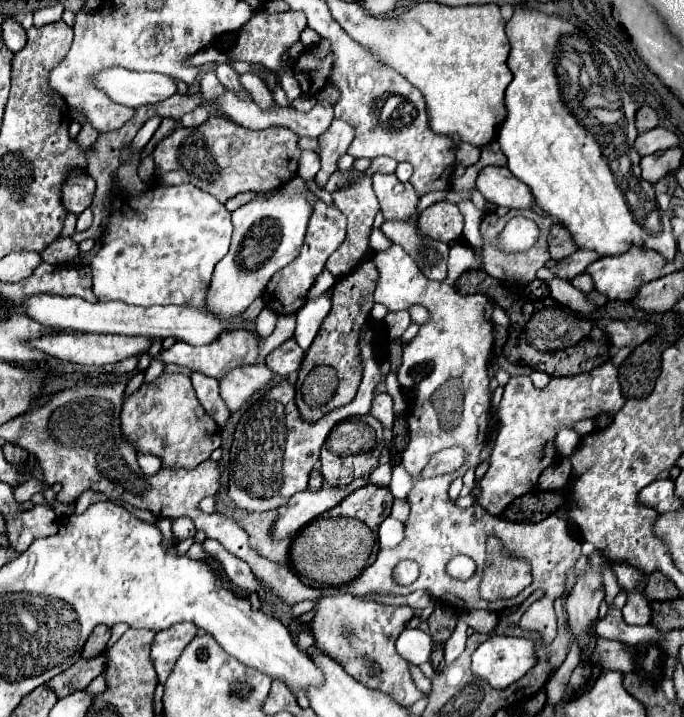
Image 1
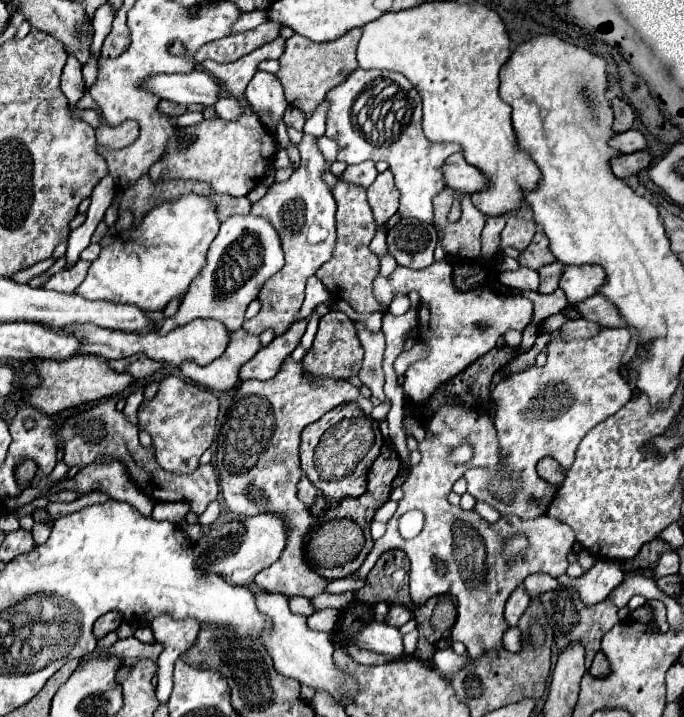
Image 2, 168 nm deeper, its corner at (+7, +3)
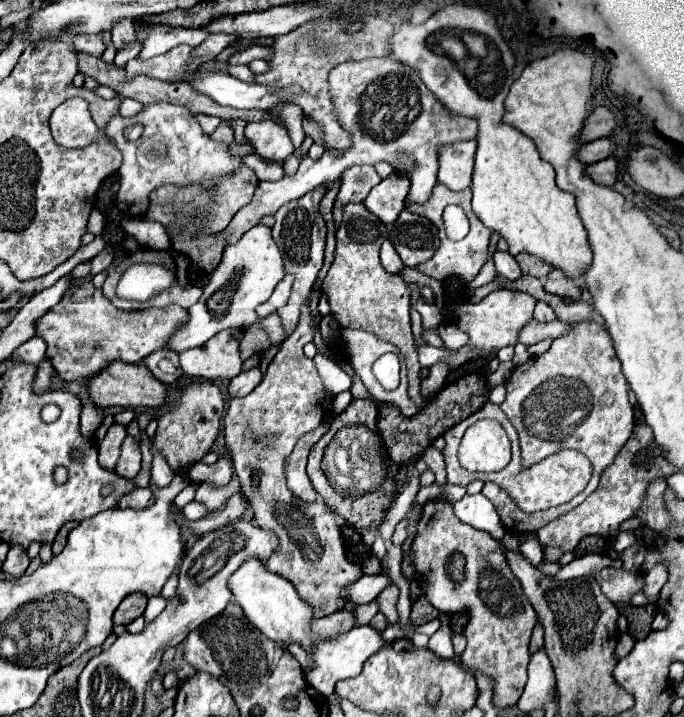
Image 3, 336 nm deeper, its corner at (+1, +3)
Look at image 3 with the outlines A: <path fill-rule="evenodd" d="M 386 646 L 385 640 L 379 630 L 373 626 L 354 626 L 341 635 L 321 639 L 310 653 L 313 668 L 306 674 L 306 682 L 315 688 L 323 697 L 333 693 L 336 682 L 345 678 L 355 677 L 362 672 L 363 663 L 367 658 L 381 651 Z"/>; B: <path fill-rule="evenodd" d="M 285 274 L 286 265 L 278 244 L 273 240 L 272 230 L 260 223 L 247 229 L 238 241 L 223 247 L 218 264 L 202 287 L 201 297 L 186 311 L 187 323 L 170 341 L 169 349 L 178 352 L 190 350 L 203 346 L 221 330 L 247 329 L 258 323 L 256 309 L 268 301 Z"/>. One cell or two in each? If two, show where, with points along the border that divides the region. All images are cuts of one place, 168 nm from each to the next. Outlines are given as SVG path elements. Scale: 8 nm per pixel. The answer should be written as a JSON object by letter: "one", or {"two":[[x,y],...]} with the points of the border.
{"A":"one","B":"one"}

